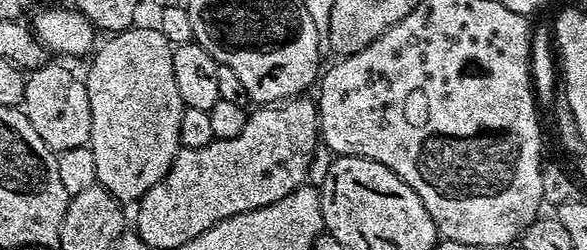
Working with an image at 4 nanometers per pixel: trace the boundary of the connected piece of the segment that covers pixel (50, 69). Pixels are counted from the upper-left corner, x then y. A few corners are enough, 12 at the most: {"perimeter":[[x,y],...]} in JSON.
{"perimeter":[[63,66],[26,75],[21,109],[56,152],[88,145],[86,81]]}

